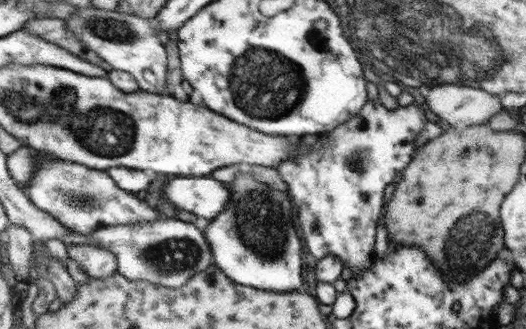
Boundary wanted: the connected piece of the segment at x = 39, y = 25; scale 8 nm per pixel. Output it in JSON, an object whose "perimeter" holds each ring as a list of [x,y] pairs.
{"perimeter":[[[40,18],[34,19],[25,26],[25,30],[36,37],[42,37],[50,43],[55,43],[64,49],[68,49],[70,53],[78,55],[78,57],[84,57],[86,61],[92,61],[96,65],[102,65],[106,67],[107,71],[112,71],[114,67],[108,63],[108,61],[102,59],[96,51],[90,51],[74,31],[70,31],[67,25],[66,19],[54,19],[54,18]]]}

